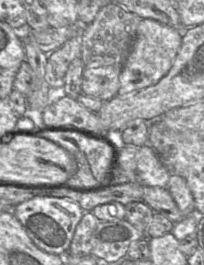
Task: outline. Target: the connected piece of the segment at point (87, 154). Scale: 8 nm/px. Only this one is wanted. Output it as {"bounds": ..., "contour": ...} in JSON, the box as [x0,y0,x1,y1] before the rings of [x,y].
{"bounds":[40,132,117,192],"contour":[[[45,132],[40,138],[51,140],[75,159],[77,170],[66,182],[68,186],[85,192],[95,192],[111,184],[117,149],[109,139],[93,138],[74,132]]]}

